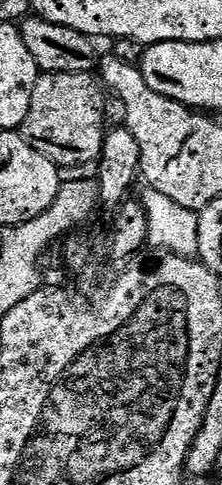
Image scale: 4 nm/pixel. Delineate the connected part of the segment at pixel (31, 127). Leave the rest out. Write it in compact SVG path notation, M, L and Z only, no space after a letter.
M43 73L33 87L33 99L29 99L29 115L21 126L23 138L57 166L98 161L109 130L104 96L104 86L92 74Z

